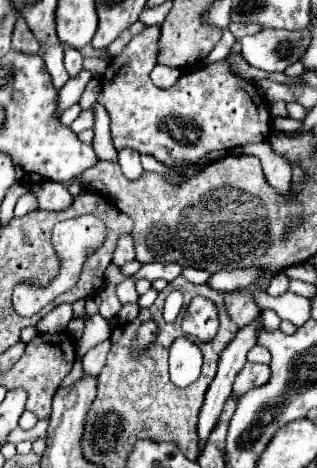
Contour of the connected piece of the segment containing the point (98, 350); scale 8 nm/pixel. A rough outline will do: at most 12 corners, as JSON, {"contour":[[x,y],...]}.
{"contour":[[104,340],[90,348],[84,358],[84,372],[98,376],[110,340]]}

